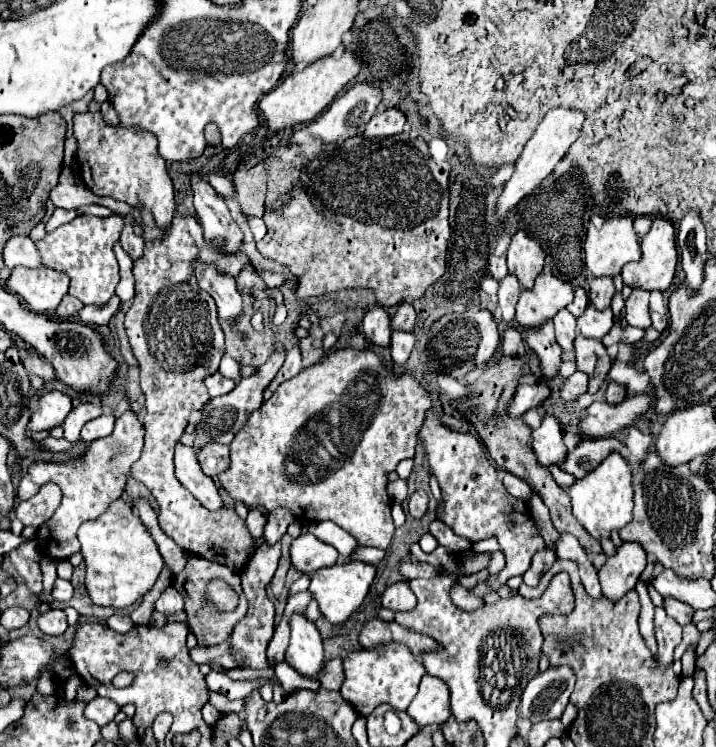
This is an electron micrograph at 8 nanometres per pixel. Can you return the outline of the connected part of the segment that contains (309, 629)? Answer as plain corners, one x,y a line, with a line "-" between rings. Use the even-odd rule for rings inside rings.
292,614
290,618
290,642
286,648
286,662
306,678
318,678
324,666
320,632
304,614

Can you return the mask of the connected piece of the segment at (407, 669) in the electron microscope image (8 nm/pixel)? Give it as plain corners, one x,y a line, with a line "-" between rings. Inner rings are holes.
388,642
372,650
354,650
348,658
344,658
344,682
340,686
340,694
356,708
360,716
368,716
384,702
396,710
406,710
412,696
416,696
416,688
424,674
424,666
404,644

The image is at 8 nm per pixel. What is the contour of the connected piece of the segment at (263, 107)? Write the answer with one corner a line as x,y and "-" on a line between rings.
344,50
338,58
330,54
300,70
294,70
288,78
284,78
260,100
260,112
264,116
264,122
268,124
268,134
274,134
282,128
290,128
294,124
312,122
338,96
338,92
360,72
360,68
362,64
356,52

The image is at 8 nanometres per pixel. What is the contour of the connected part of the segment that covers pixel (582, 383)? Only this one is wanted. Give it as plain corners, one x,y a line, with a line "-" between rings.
574,372
568,380
564,380
562,388
560,388
560,398
564,402
568,400
576,400
580,394
584,394
588,388
588,376
584,372

